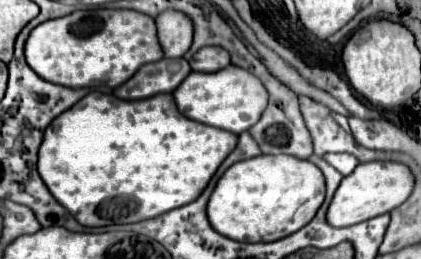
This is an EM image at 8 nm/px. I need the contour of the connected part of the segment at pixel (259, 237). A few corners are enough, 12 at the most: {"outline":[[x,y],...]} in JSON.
{"outline":[[257,155],[223,173],[215,231],[277,241],[325,199],[317,165]]}

